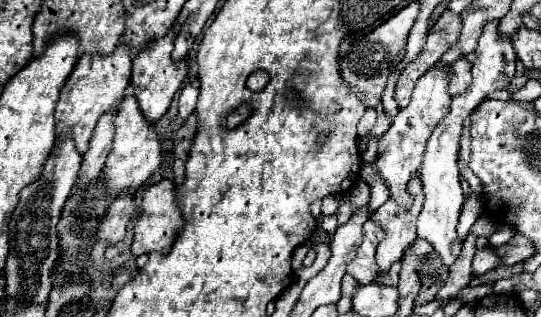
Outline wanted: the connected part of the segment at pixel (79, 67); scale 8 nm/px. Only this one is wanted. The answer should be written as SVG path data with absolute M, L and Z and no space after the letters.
M118 44L112 54L84 54L78 64L74 66L66 86L60 92L60 100L56 104L56 132L58 136L64 132L72 132L76 148L80 154L88 150L88 142L92 136L92 130L96 126L96 120L100 114L110 110L116 102L122 100L124 88L130 82L132 72L132 54L126 44Z

